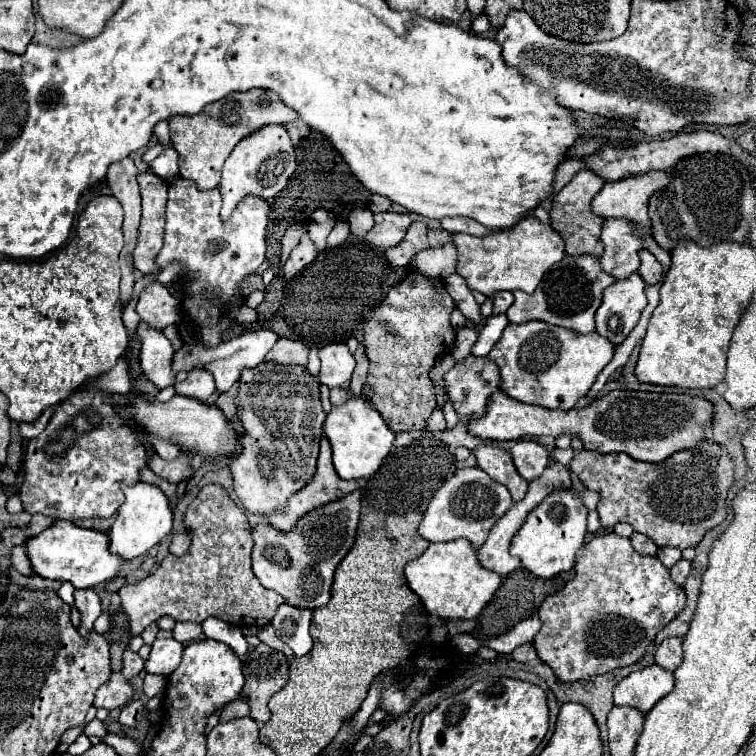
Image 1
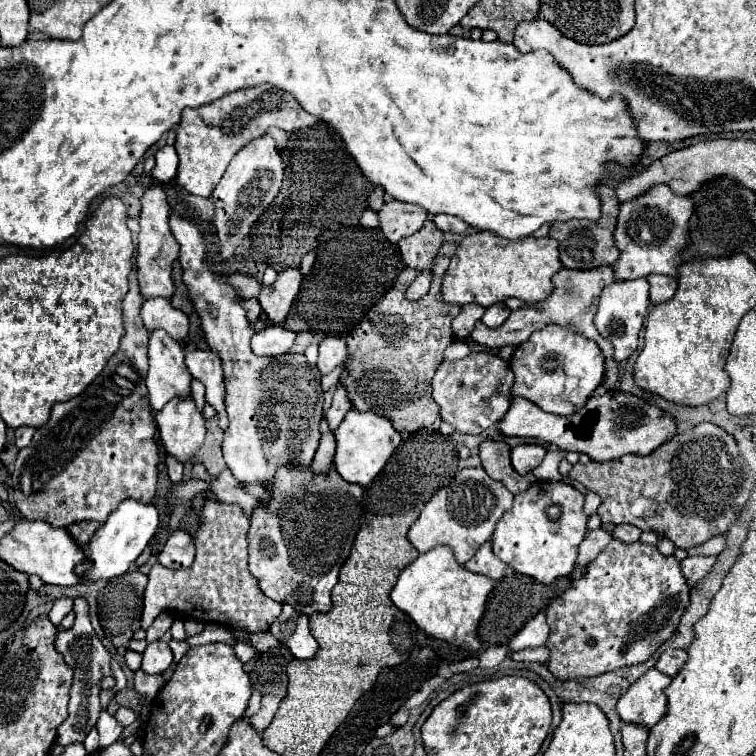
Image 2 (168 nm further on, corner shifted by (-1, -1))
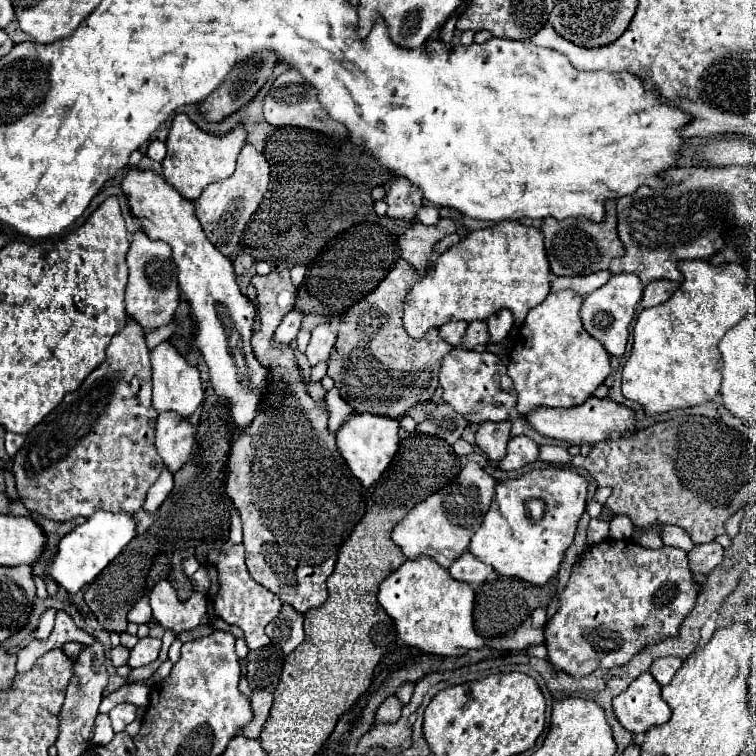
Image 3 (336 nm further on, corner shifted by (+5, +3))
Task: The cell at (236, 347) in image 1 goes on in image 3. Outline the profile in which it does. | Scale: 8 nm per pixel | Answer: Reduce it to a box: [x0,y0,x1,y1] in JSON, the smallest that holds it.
[274,309,304,345]

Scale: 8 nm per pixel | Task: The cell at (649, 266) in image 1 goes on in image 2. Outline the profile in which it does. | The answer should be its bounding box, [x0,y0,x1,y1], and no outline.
[648,275,678,305]

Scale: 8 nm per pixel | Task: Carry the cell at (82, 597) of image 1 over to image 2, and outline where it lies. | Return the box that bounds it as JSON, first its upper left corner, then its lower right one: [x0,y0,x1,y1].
[56,597,112,745]

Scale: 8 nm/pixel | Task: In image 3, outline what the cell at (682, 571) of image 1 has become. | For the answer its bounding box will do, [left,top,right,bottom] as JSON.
[688,541,724,575]

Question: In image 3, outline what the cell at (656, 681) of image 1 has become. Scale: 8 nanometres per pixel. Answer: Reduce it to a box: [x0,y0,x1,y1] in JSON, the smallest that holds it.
[614,671,670,733]

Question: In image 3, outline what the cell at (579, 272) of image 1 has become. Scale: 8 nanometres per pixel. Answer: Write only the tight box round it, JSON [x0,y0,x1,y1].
[460,321,488,349]

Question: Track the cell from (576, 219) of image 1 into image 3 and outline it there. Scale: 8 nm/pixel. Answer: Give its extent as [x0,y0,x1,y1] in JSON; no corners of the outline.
[542,201,624,275]

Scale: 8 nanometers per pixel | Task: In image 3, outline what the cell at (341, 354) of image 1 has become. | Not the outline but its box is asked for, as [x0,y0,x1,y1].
[306,323,336,365]

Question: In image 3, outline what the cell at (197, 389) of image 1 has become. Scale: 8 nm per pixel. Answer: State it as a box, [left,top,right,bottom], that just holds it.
[156,413,194,473]

